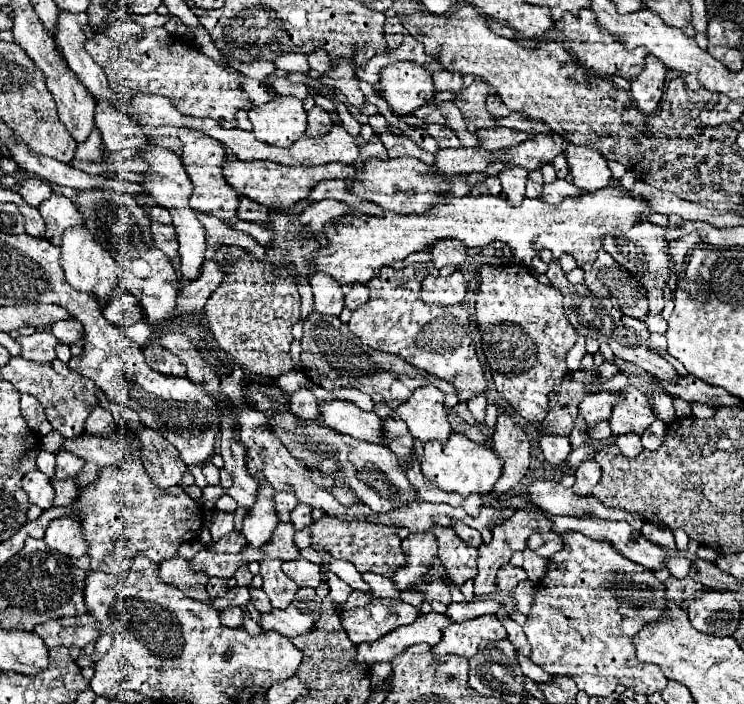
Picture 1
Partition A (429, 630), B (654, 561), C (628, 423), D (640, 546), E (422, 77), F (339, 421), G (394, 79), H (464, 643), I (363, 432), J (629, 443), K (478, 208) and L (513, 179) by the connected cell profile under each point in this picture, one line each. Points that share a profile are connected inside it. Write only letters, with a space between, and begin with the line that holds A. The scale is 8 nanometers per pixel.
A
B D
C
E G
F I
H
J
K
L

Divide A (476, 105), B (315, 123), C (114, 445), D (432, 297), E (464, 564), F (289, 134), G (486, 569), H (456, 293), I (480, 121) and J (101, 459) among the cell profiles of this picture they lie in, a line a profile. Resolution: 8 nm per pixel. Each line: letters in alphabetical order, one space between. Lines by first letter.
A I
B
C J
D H
E
F
G

